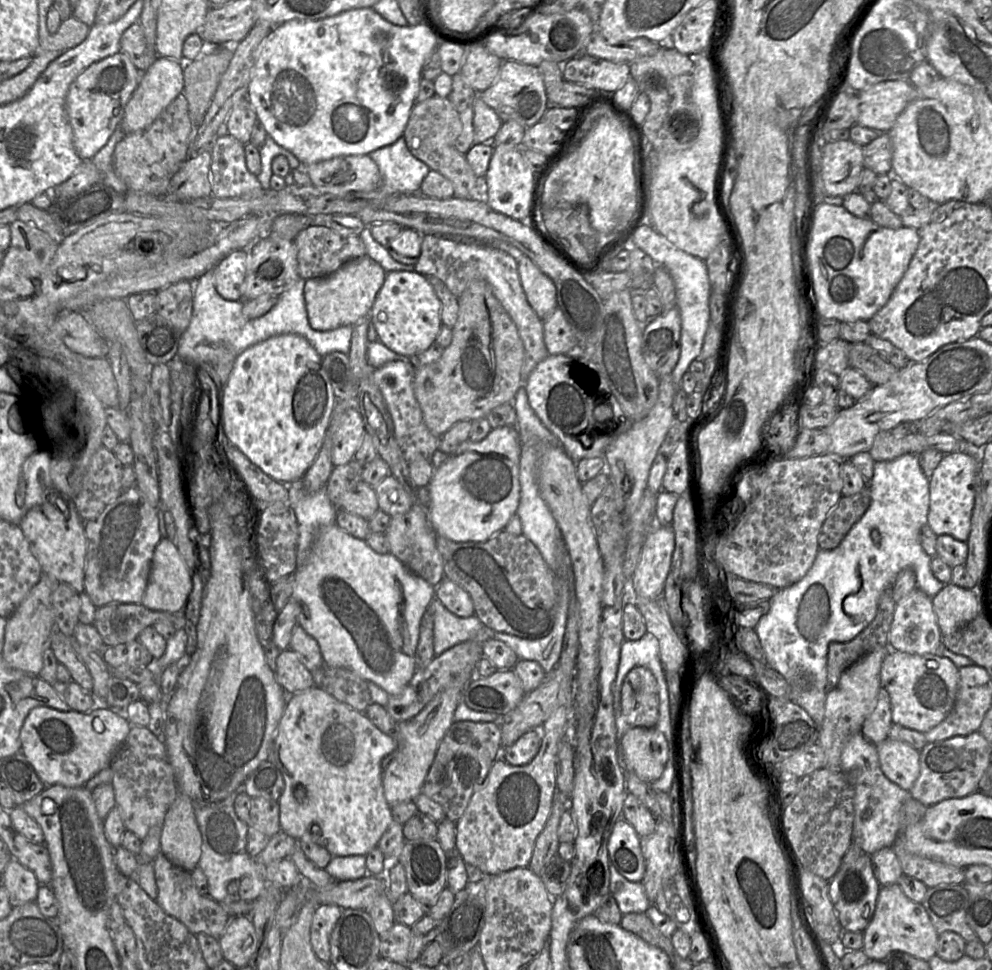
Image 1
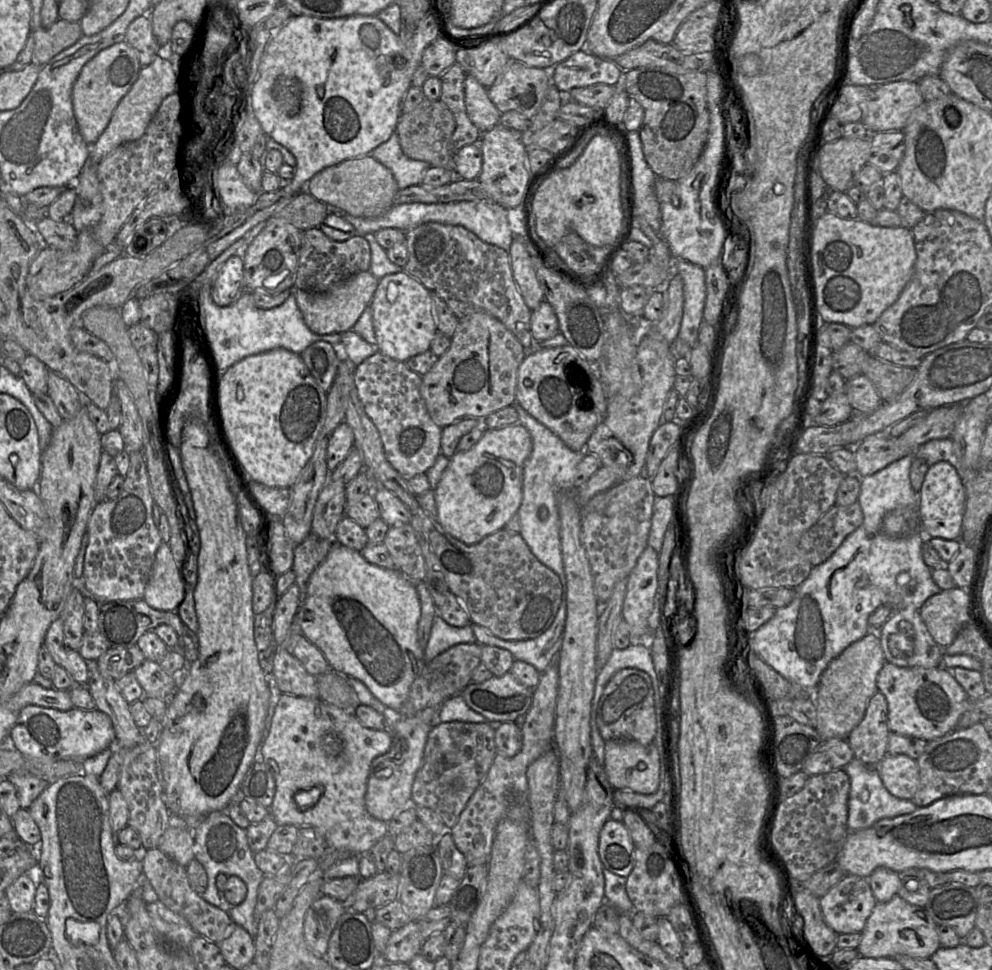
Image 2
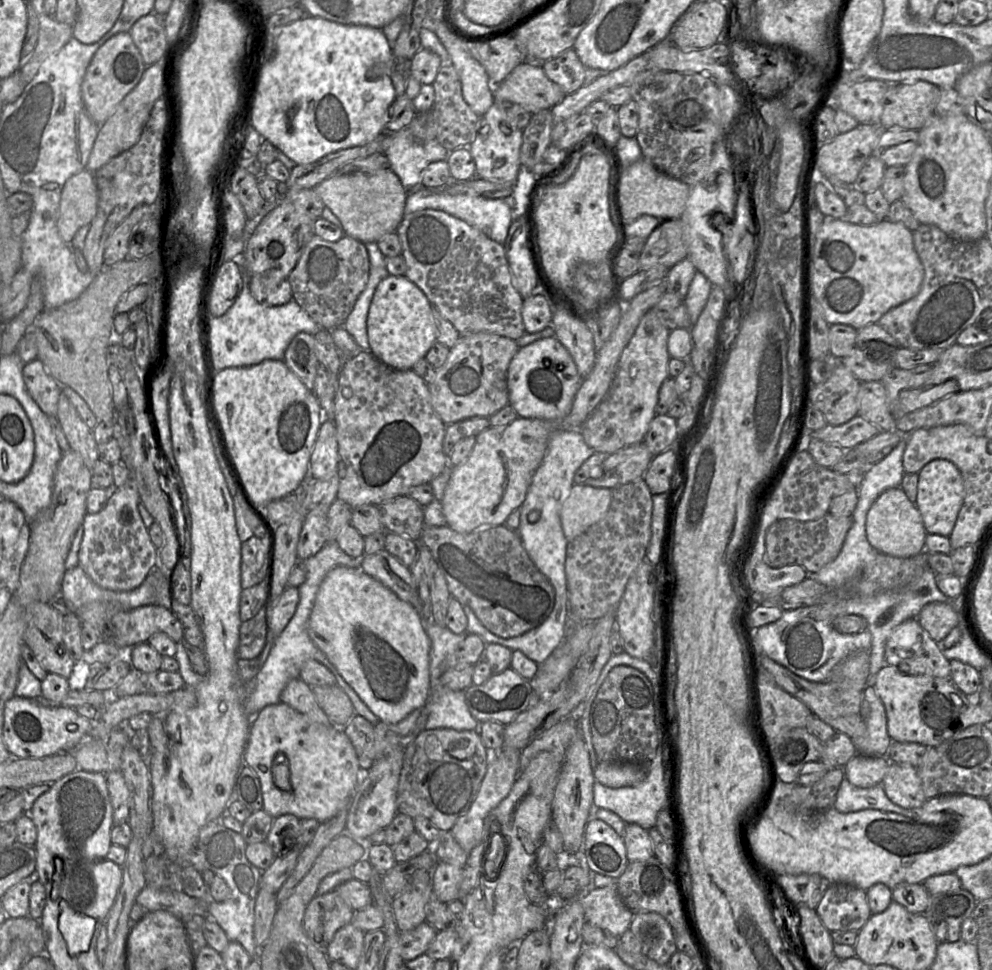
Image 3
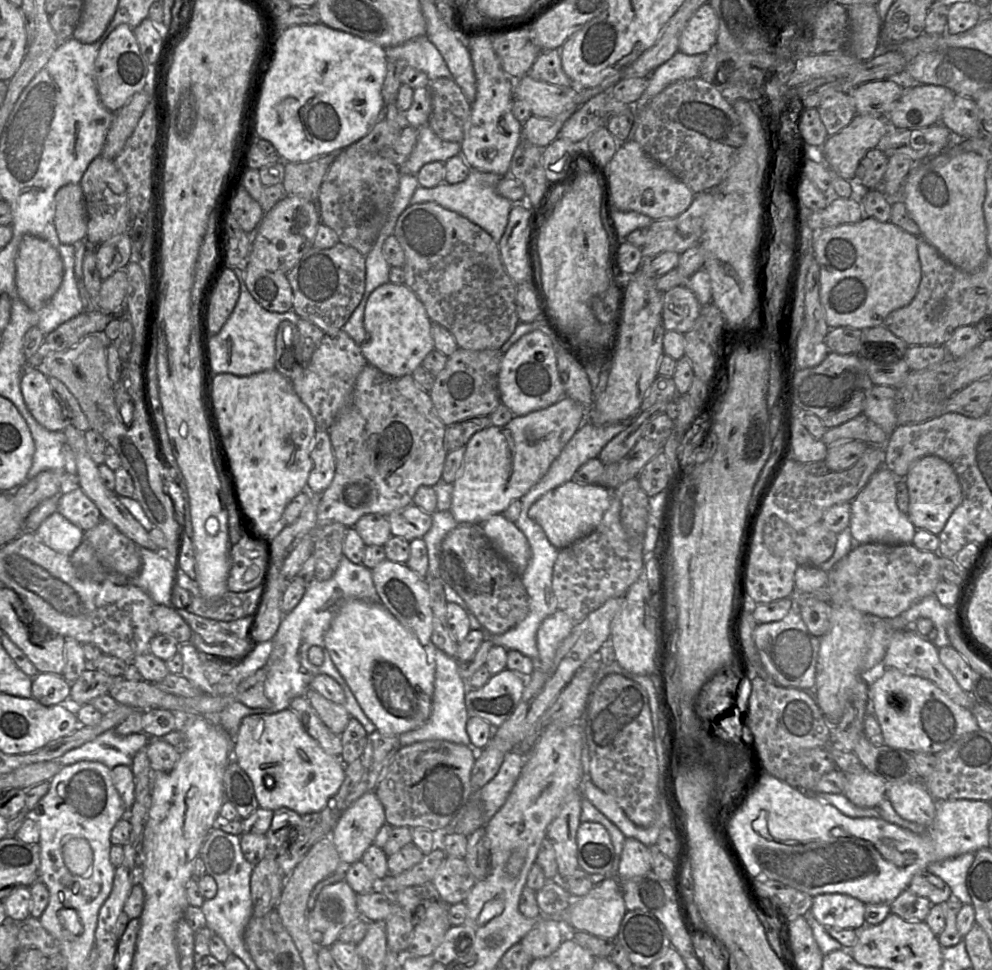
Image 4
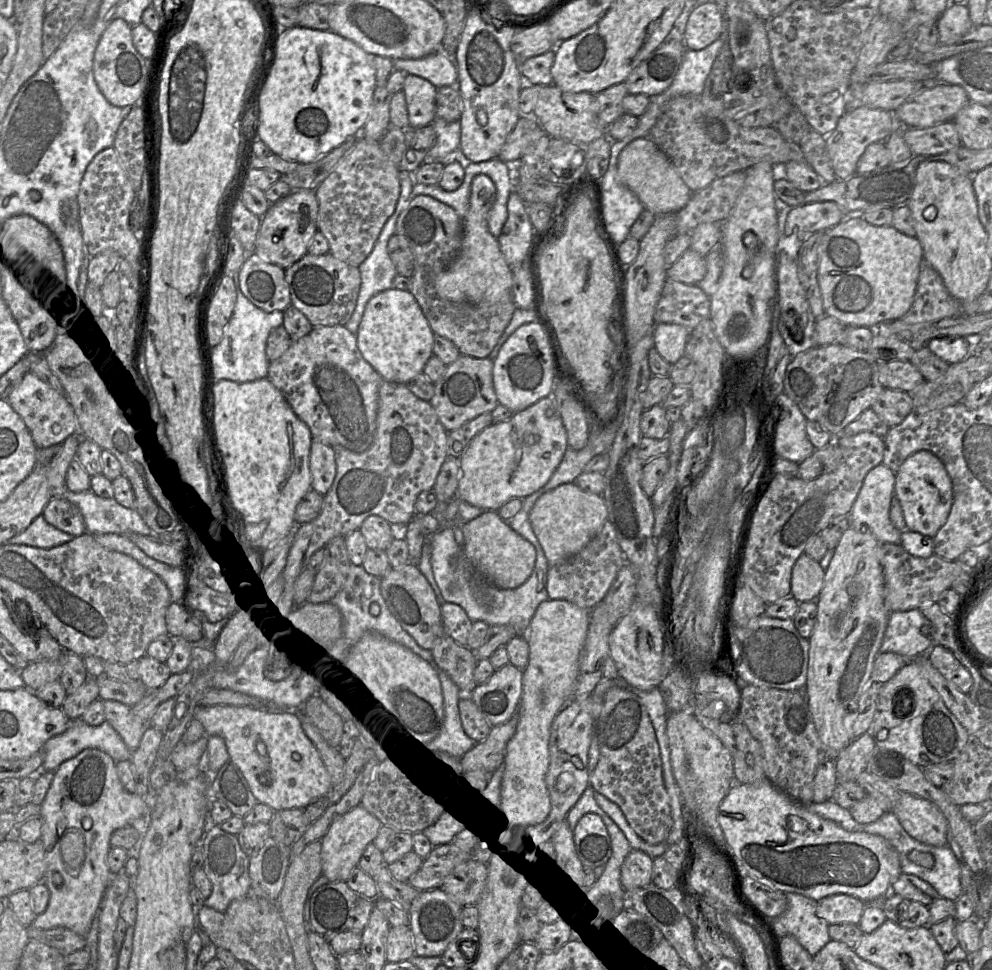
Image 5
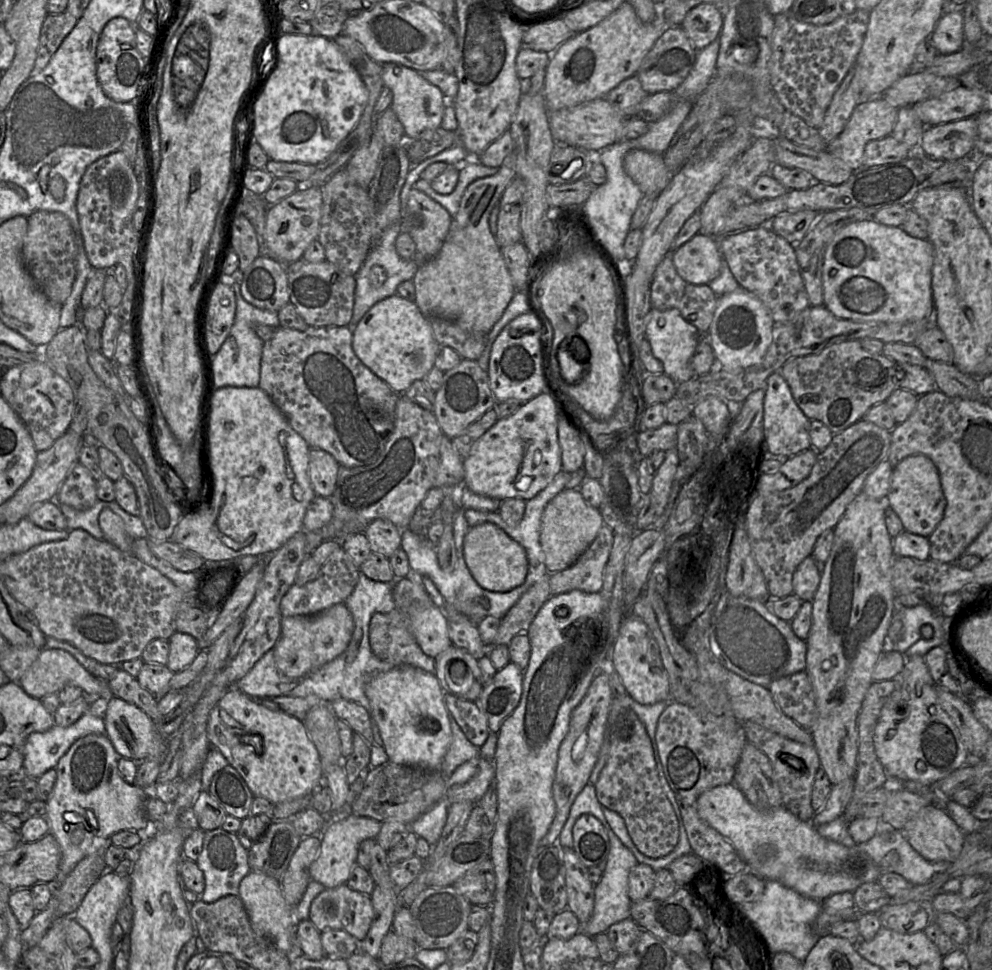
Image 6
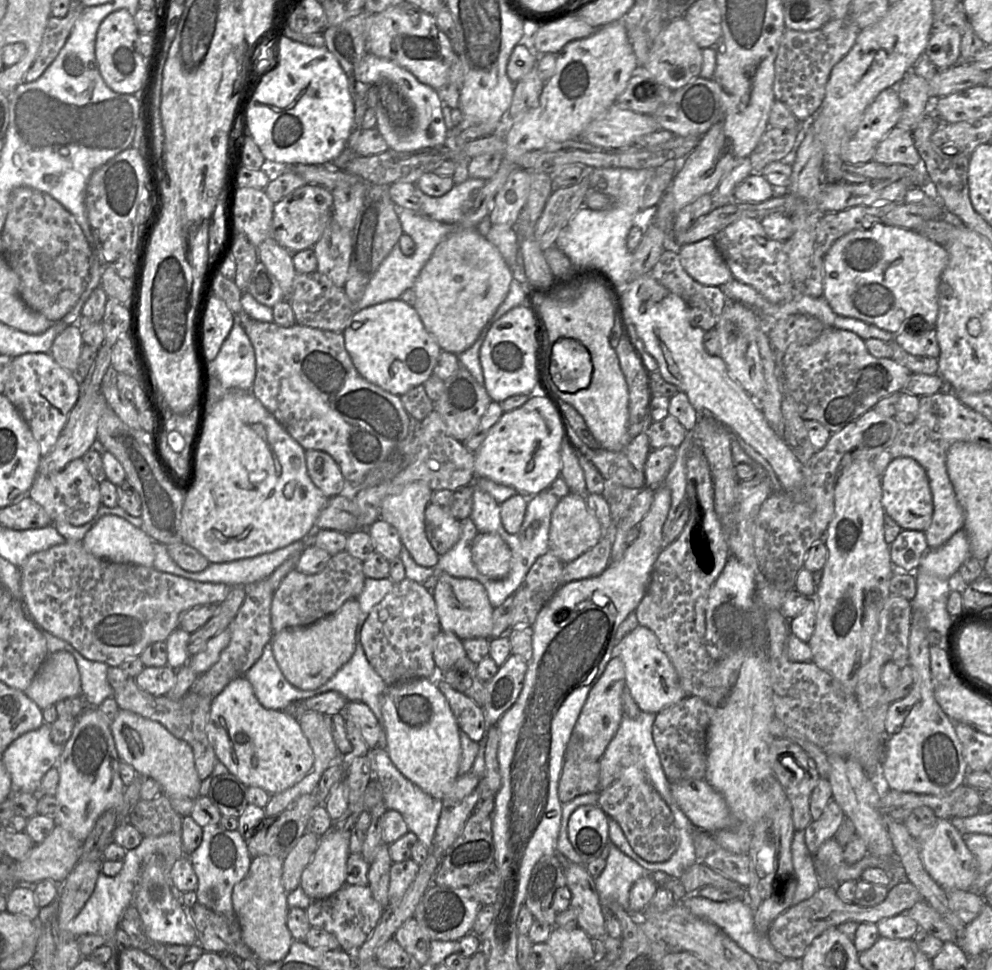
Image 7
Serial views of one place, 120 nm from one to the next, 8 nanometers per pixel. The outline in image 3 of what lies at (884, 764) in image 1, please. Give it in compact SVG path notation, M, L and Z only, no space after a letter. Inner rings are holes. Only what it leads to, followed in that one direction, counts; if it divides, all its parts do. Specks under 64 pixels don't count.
M890 763L881 782L887 797L906 809L918 809L927 800L918 768L906 763Z

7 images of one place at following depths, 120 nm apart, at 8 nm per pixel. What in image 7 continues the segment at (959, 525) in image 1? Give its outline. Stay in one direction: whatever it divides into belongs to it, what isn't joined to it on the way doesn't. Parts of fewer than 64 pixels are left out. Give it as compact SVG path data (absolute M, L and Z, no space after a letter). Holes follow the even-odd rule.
M894 458L881 476L881 484L882 505L885 513L902 529L925 532L931 524L934 506L924 468L913 458Z

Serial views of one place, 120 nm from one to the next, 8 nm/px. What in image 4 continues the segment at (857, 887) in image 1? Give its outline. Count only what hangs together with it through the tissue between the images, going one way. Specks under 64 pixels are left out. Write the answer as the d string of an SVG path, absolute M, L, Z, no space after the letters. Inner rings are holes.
M819 894L813 897L810 912L825 927L861 930L866 925L865 905L847 894Z

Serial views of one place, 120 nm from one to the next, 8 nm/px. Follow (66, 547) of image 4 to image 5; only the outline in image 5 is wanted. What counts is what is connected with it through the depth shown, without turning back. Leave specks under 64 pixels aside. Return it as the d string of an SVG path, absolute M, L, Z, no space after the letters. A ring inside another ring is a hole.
M42 515L36 517L21 533L7 544L27 545L49 549L73 540L75 536L65 533L49 524Z

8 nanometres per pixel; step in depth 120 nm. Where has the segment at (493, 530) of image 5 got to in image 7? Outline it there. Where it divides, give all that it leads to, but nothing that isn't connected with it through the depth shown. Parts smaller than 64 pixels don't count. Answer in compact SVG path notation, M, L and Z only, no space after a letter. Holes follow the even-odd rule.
M479 533L471 554L477 570L490 579L503 579L510 571L511 550L498 534Z

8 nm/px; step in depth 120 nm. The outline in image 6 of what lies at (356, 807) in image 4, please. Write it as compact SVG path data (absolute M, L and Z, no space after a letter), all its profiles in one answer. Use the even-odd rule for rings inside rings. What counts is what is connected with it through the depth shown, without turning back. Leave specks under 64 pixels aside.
M336 813L327 816L328 823L320 835L320 851L309 869L311 880L321 883L325 888L335 888L347 883L353 867L357 864L359 844L366 839L376 839L382 823L352 813L337 816Z

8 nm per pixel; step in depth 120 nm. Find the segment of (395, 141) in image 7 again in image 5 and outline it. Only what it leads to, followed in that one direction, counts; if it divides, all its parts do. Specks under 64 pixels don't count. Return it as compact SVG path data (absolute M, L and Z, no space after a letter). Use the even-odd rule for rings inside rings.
M411 74L406 75L402 91L405 94L411 127L423 127L433 123L437 117L437 89L424 78Z

